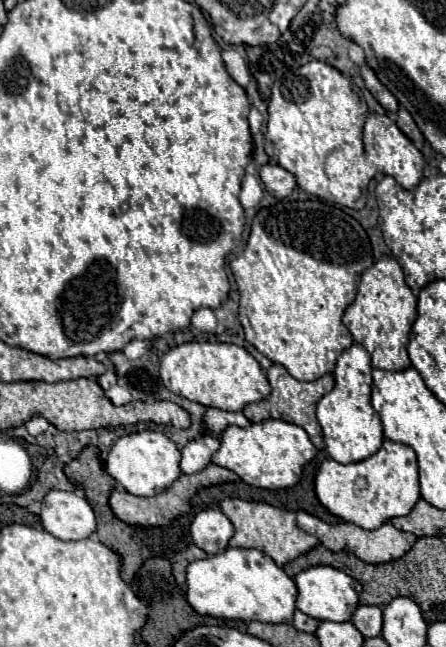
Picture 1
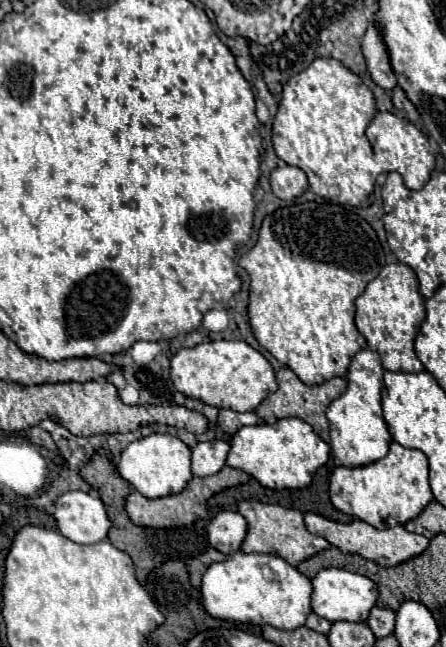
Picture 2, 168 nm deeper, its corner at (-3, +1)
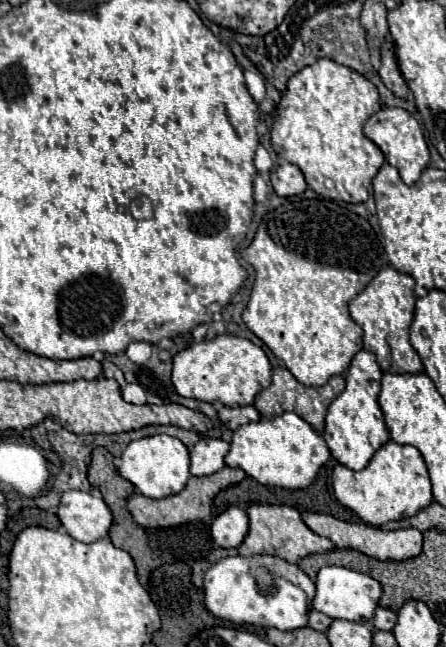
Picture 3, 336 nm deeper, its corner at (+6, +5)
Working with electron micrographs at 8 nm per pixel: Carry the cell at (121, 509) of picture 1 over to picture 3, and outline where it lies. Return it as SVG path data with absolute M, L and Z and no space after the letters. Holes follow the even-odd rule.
M224 466L222 470L210 474L210 476L192 476L186 484L186 488L174 496L168 496L168 498L162 498L162 500L154 500L154 498L146 498L144 494L136 492L130 502L128 502L128 510L134 518L136 524L140 524L142 528L170 528L170 524L174 524L174 520L204 520L210 516L212 512L212 500L214 496L232 486L232 484L238 484L246 478L244 470L242 468L230 468L230 466Z

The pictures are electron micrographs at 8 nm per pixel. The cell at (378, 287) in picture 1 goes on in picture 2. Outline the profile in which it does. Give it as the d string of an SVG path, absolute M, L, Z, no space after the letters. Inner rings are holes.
M385 264L375 280L371 280L365 292L355 300L355 326L365 336L367 346L381 356L385 370L393 372L421 372L423 364L415 356L413 340L425 320L425 302L419 294L415 272L401 264Z

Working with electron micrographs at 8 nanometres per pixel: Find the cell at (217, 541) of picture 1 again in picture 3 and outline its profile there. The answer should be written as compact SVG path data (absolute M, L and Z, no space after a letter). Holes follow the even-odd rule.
M232 506L212 522L212 538L222 548L236 548L248 532L248 516L242 508Z

